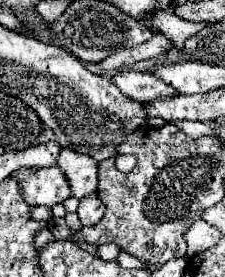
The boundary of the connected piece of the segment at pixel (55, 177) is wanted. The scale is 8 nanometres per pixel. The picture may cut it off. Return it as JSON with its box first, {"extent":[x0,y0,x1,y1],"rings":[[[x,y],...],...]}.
{"extent":[16,165,72,207],"rings":[[[58,165],[42,167],[42,169],[22,167],[16,171],[16,177],[22,185],[26,203],[30,203],[30,205],[52,207],[52,205],[64,203],[68,197],[72,197],[68,179],[60,171]]]}

